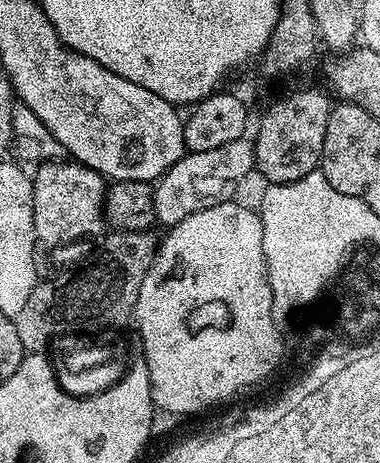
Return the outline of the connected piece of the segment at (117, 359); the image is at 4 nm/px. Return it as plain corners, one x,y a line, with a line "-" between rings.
103,330
98,334
59,334
50,341
51,367
55,369
59,384
71,396
96,396
116,384
127,371
127,348
123,345
122,338
115,334
111,330

